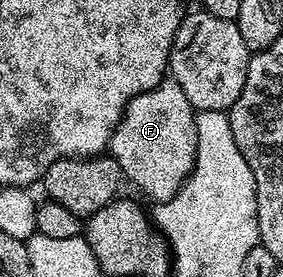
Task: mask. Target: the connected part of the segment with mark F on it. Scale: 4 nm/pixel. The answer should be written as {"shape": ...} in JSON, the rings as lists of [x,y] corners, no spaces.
{"shape":[[[165,77],[153,89],[131,99],[123,120],[113,133],[109,154],[121,165],[123,179],[136,183],[154,201],[173,198],[184,179],[195,169],[197,125],[195,106],[185,97],[181,85]]]}

